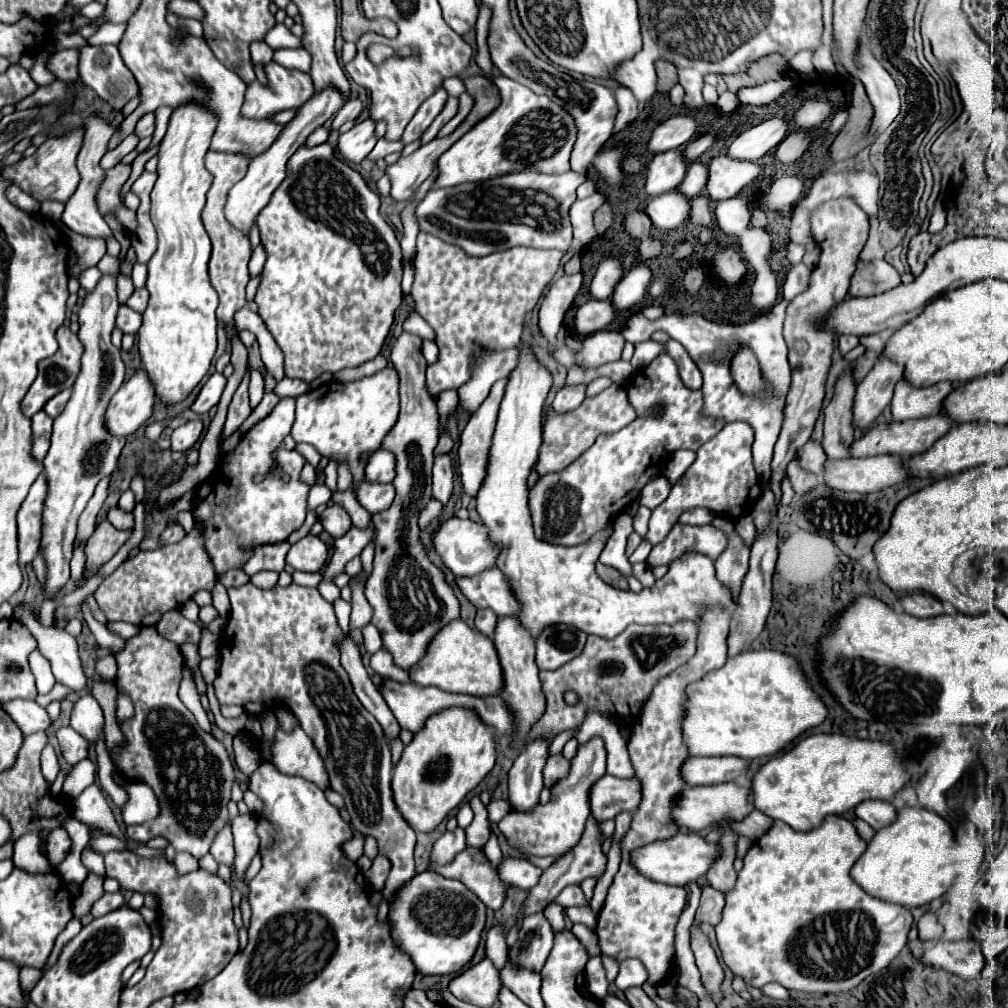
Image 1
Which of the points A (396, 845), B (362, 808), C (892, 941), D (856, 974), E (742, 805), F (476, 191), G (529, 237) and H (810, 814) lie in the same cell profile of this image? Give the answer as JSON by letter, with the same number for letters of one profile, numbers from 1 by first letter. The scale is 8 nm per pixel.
{"A":1,"B":1,"C":2,"D":2,"E":3,"F":4,"G":4,"H":5}

